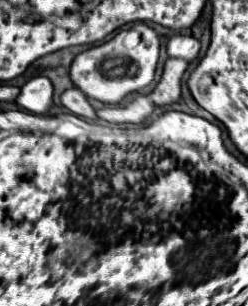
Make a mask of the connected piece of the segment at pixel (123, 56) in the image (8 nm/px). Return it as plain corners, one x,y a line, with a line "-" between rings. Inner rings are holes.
135,23
127,29
121,29
113,39
93,45
87,51
79,53
71,65
71,79
87,97
101,103
117,105
129,93
147,87
155,79
159,61
159,37
145,23

